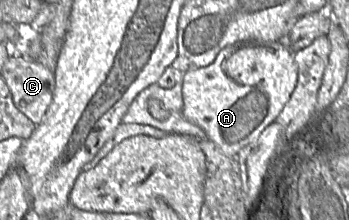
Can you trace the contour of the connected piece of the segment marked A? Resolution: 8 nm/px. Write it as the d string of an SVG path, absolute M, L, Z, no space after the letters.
M285 41L236 43L223 48L211 64L182 74L183 117L200 127L225 155L236 157L242 148L255 142L261 132L276 121L293 93L298 77L294 53Z

